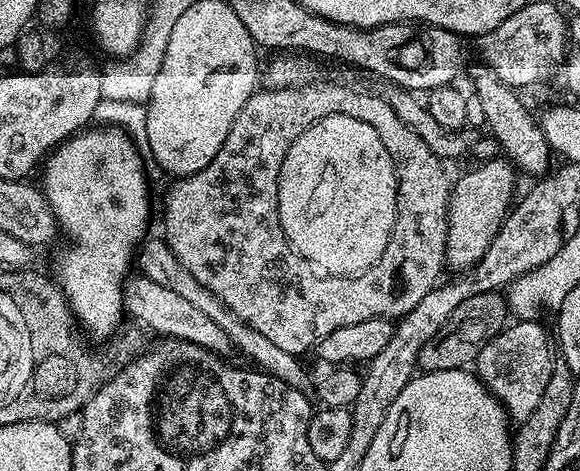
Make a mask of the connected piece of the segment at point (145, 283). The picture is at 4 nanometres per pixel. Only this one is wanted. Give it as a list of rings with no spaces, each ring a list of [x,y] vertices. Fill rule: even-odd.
[[[140,273],[130,274],[123,289],[123,303],[125,315],[137,323],[142,323],[147,330],[154,331],[157,337],[182,339],[184,343],[193,343],[218,357],[229,357],[227,355],[234,354],[233,342],[227,337],[227,333],[223,333],[223,329],[219,329],[219,325],[215,325],[215,321],[211,321],[211,317],[207,317],[207,313],[195,309],[191,301],[179,297],[179,293],[167,289],[167,285],[158,285],[151,281],[151,277]]]

